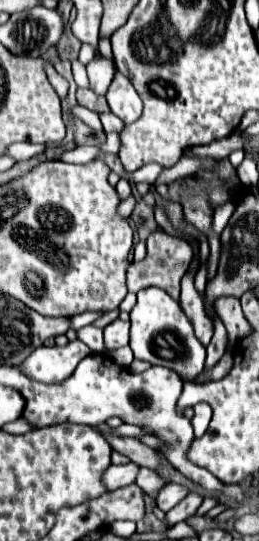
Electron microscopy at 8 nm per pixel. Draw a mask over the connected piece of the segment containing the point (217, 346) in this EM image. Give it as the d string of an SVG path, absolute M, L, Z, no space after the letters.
M214 320L214 336L212 336L212 342L208 344L208 360L220 360L222 358L222 354L226 352L226 346L228 346L228 342L226 342L226 328L222 326L222 322L220 320Z

